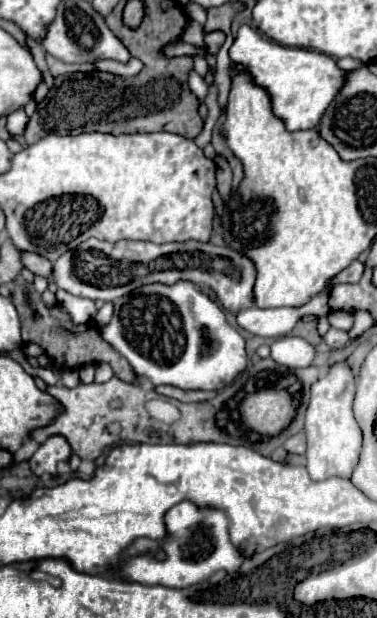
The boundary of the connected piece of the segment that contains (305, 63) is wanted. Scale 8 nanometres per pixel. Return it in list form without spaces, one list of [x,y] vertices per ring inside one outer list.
[[[242,25],[238,31],[238,37],[234,39],[234,45],[230,49],[232,67],[242,63],[254,81],[268,89],[272,97],[272,109],[276,117],[280,117],[286,123],[288,131],[300,131],[300,129],[314,129],[332,99],[336,99],[336,91],[344,87],[344,75],[348,71],[340,69],[336,59],[330,55],[312,51],[312,49],[296,49],[296,47],[282,47],[274,41],[262,39],[260,33],[254,27]]]

